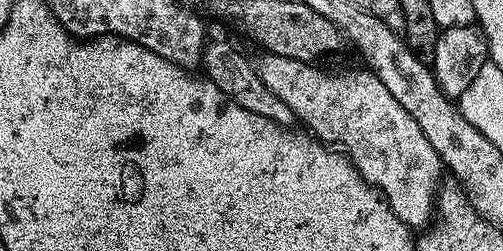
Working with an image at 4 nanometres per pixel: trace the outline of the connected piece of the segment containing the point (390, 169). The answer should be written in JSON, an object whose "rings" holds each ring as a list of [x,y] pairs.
{"rings":[[[269,53],[259,56],[256,70],[260,81],[292,109],[295,120],[315,139],[345,148],[354,167],[382,192],[407,227],[425,228],[432,217],[442,160],[436,149],[432,149],[428,137],[424,137],[420,125],[412,121],[408,109],[384,89],[384,81],[369,69],[350,71],[347,75],[325,75],[314,63]]]}

